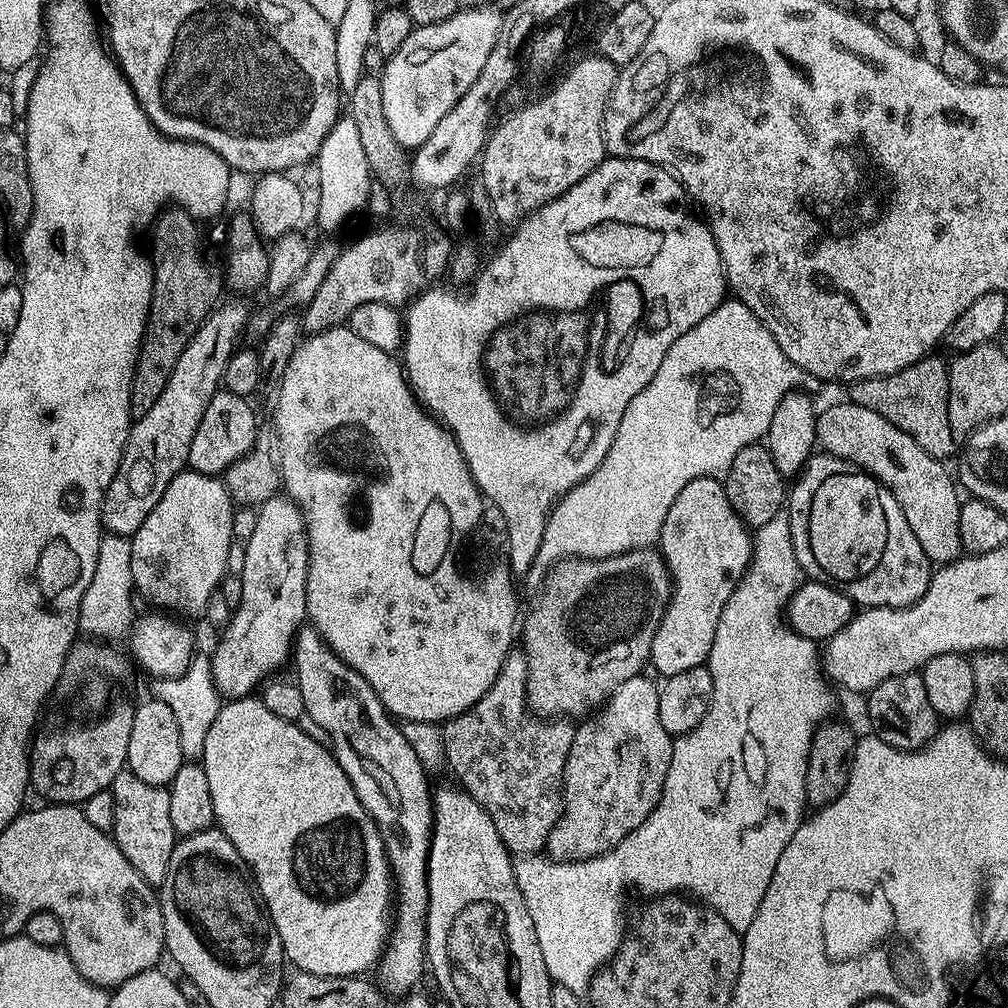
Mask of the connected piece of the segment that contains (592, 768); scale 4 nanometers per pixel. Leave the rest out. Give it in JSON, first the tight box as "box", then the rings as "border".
{"box":[546,674,673,860],"border":[[[641,674],[622,682],[603,707],[577,727],[564,771],[564,812],[554,830],[550,830],[546,845],[551,859],[589,860],[591,856],[600,856],[618,846],[626,834],[638,830],[638,826],[642,826],[642,822],[646,822],[656,809],[670,770],[673,737],[668,735],[658,719],[660,690],[657,681],[646,677]]]}

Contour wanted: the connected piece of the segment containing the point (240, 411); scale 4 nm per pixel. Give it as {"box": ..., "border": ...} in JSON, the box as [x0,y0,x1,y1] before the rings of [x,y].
{"box":[187,390,257,477],"border":[[[227,390],[214,393],[194,433],[194,442],[190,442],[187,467],[207,476],[219,477],[223,474],[230,465],[238,462],[238,458],[257,447],[256,415],[257,409],[245,397]]]}

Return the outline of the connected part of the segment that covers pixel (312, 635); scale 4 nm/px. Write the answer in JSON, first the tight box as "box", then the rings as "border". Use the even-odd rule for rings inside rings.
{"box":[294,626,433,994],"border":[[[311,626],[301,627],[297,632],[294,641],[294,664],[296,660],[296,680],[295,687],[300,689],[302,694],[302,702],[307,719],[312,719],[322,731],[328,735],[327,743],[332,749],[332,755],[335,756],[338,766],[342,766],[342,770],[346,770],[346,778],[350,778],[350,782],[354,786],[354,790],[358,794],[358,802],[362,802],[365,812],[370,814],[370,818],[378,826],[380,837],[384,843],[385,850],[388,851],[388,867],[392,869],[392,879],[394,881],[394,892],[398,897],[398,903],[394,908],[394,923],[390,928],[390,935],[385,943],[384,951],[378,961],[378,973],[380,972],[379,983],[382,985],[385,993],[400,992],[399,994],[408,994],[417,986],[420,975],[426,972],[426,921],[428,919],[428,851],[430,850],[430,842],[432,841],[432,794],[433,789],[428,788],[429,773],[424,767],[424,763],[418,758],[418,754],[414,754],[414,750],[410,746],[410,742],[404,737],[401,725],[397,723],[393,717],[384,711],[382,702],[378,698],[378,694],[374,694],[374,690],[370,686],[370,682],[366,682],[366,678],[362,678],[362,674],[358,674],[358,670],[354,670],[346,662],[342,662],[342,658],[338,658],[338,654],[332,652],[331,646],[324,642],[320,637],[320,633]]]}

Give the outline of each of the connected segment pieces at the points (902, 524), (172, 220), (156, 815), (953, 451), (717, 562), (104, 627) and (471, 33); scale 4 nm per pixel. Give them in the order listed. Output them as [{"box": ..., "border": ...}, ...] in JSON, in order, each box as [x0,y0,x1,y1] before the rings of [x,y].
[{"box":[786,450,934,608],"border":[[[823,450],[817,451],[804,463],[804,471],[795,477],[794,483],[796,485],[793,488],[791,485],[786,496],[786,511],[790,522],[790,538],[794,542],[794,554],[800,563],[801,573],[808,580],[832,584],[838,590],[845,592],[852,600],[853,605],[864,608],[907,608],[909,604],[918,602],[918,598],[922,598],[922,594],[926,594],[932,581],[934,565],[929,560],[926,550],[922,550],[922,546],[918,546],[918,538],[914,538],[914,530],[910,530],[910,522],[906,522],[906,514],[900,509],[894,494],[890,494],[886,485],[879,484],[873,476],[860,471],[858,466],[854,466],[837,456],[829,456]]]},{"box":[130,206,226,417],"border":[[[169,206],[156,217],[151,225],[152,232],[152,252],[150,248],[150,259],[152,262],[152,277],[154,278],[154,290],[150,298],[150,310],[148,311],[148,321],[144,327],[144,340],[140,344],[140,356],[136,360],[136,369],[132,379],[132,389],[130,390],[130,410],[133,417],[146,414],[154,402],[162,395],[162,390],[166,390],[166,382],[170,382],[170,374],[174,372],[174,366],[178,363],[178,358],[186,350],[187,344],[194,338],[195,332],[202,326],[205,319],[218,304],[216,295],[220,292],[220,287],[225,287],[226,281],[221,269],[216,268],[204,257],[204,240],[200,237],[200,228],[197,217],[191,216],[183,208]]]},{"box":[110,770,178,884],"border":[[[125,770],[114,778],[110,791],[114,798],[114,826],[110,835],[118,850],[126,854],[126,862],[130,862],[130,866],[134,866],[134,870],[138,870],[148,884],[164,884],[166,870],[170,870],[170,854],[174,854],[178,839],[170,818],[167,787],[150,786],[150,782],[142,782],[138,774]]]},{"box":[847,354,969,461],"border":[[[929,354],[916,364],[906,366],[902,371],[889,376],[871,376],[865,380],[857,380],[851,385],[847,399],[858,406],[866,406],[866,410],[874,410],[874,414],[882,414],[898,430],[906,430],[926,454],[938,460],[947,461],[948,456],[955,457],[967,444],[969,436],[950,436],[946,426],[946,384],[940,363],[945,357],[940,354]]]},{"box":[650,477,753,678],"border":[[[717,477],[694,478],[694,482],[690,482],[690,486],[686,486],[678,498],[674,498],[674,506],[670,506],[666,514],[658,541],[658,551],[667,562],[668,572],[672,576],[672,597],[668,599],[668,608],[654,634],[650,661],[651,667],[661,672],[661,677],[667,678],[682,674],[682,670],[707,665],[714,634],[718,630],[718,618],[722,618],[722,610],[730,594],[734,594],[744,572],[752,563],[753,541],[753,533],[730,504],[723,483]]]},{"box":[79,534,134,642],"border":[[[111,534],[101,535],[100,545],[98,546],[98,562],[94,562],[94,578],[90,578],[90,586],[86,586],[86,594],[82,594],[82,602],[80,603],[80,627],[79,631],[85,637],[95,638],[100,642],[116,642],[112,640],[120,640],[129,635],[132,631],[134,623],[134,615],[132,616],[132,592],[134,596],[134,585],[132,582],[132,542],[127,536],[114,536]]]},{"box":[379,8,501,148],"border":[[[472,8],[469,12],[458,10],[446,18],[446,22],[413,27],[410,38],[402,42],[402,50],[383,61],[384,72],[379,73],[382,108],[394,138],[398,138],[404,148],[420,148],[422,142],[430,138],[434,126],[438,126],[438,122],[442,122],[442,118],[446,118],[448,111],[460,101],[462,94],[474,86],[478,74],[482,74],[482,66],[486,66],[486,58],[490,58],[490,50],[494,50],[498,42],[501,19],[501,13],[496,13],[492,8]]]}]

